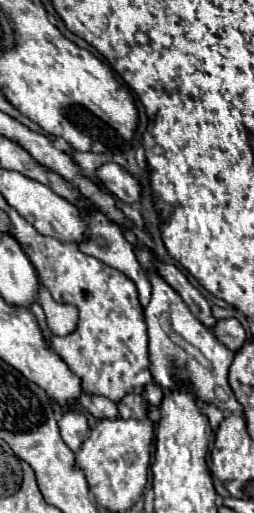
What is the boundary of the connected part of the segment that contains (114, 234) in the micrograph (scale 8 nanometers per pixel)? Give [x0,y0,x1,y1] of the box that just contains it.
[81,212,151,308]

